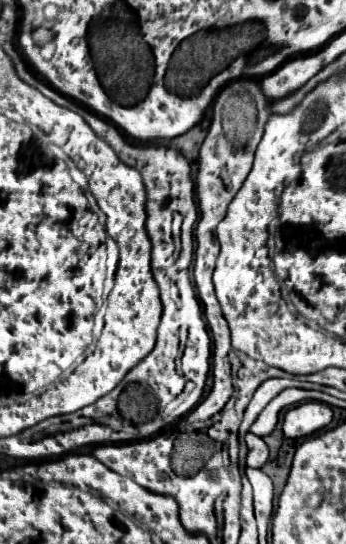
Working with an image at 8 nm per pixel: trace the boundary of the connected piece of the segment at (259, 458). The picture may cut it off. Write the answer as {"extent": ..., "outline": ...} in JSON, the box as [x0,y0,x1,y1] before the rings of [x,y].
{"extent":[245,434,269,468],"outline":[[[247,434],[245,436],[245,442],[247,442],[247,448],[249,448],[249,454],[247,454],[247,466],[251,468],[261,468],[267,458],[269,458],[269,448],[267,444],[255,436],[255,434]]]}

